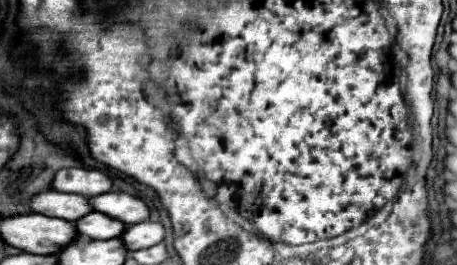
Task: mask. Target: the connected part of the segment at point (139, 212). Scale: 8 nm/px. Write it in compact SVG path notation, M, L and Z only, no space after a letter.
M112 191L112 193L92 197L90 205L94 207L94 211L106 213L108 217L114 217L114 219L126 223L126 225L142 223L150 217L150 209L140 197L120 193L120 191Z

